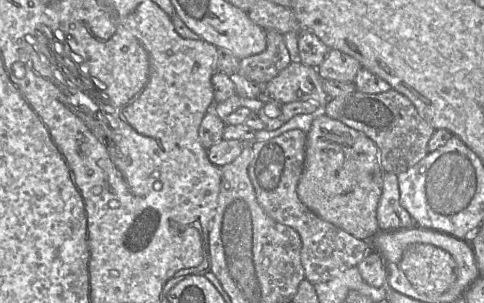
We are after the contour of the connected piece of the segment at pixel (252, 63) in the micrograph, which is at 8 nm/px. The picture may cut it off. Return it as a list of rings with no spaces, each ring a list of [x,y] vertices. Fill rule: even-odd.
[[[275,30],[266,31],[266,49],[240,59],[238,74],[258,83],[268,83],[290,63],[289,51],[282,34]]]

